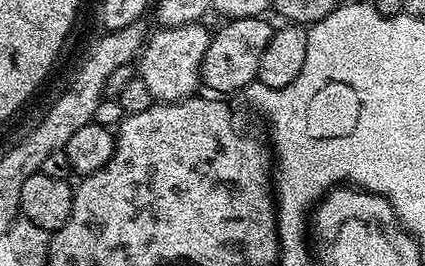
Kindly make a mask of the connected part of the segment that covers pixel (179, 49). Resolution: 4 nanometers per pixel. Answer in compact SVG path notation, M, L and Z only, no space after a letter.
M195 23L182 26L158 27L149 34L148 40L142 46L141 54L136 62L137 76L148 86L148 91L152 91L155 102L165 103L168 101L185 101L188 97L193 97L199 92L202 85L202 64L204 55L210 46L212 36L211 30L206 30L205 24Z

